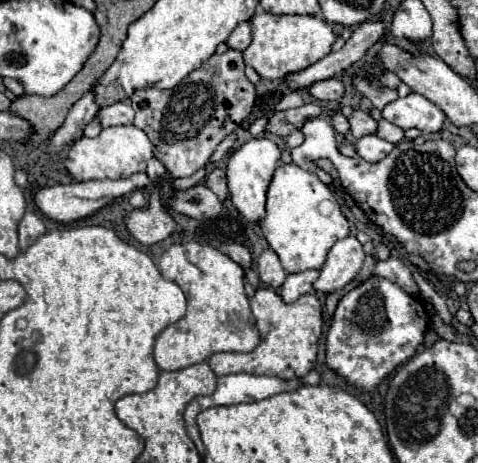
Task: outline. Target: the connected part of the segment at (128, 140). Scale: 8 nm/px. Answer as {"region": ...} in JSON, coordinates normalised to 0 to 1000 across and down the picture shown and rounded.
{"region":[[[282,270],[220,274],[195,300],[169,296],[165,305],[157,305],[136,343],[136,361],[161,391],[257,387],[257,382],[274,382],[282,374],[299,374],[308,361],[308,348],[320,339],[320,322],[324,317],[316,313],[312,296]]]}

